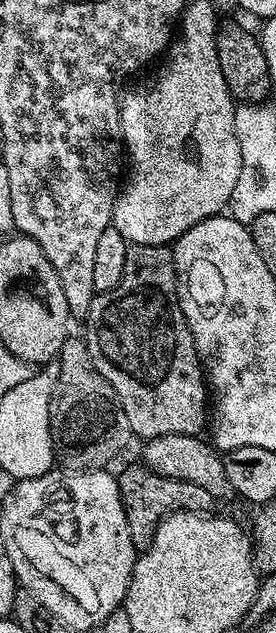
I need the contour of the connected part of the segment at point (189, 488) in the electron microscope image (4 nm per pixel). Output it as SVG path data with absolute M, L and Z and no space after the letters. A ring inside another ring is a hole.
M143 463L128 465L118 473L120 498L126 511L126 523L130 531L130 539L136 544L137 550L143 551L150 547L152 536L165 517L171 513L203 513L211 514L218 505L218 500L205 487L198 487L193 482L182 479L163 478L154 474Z

